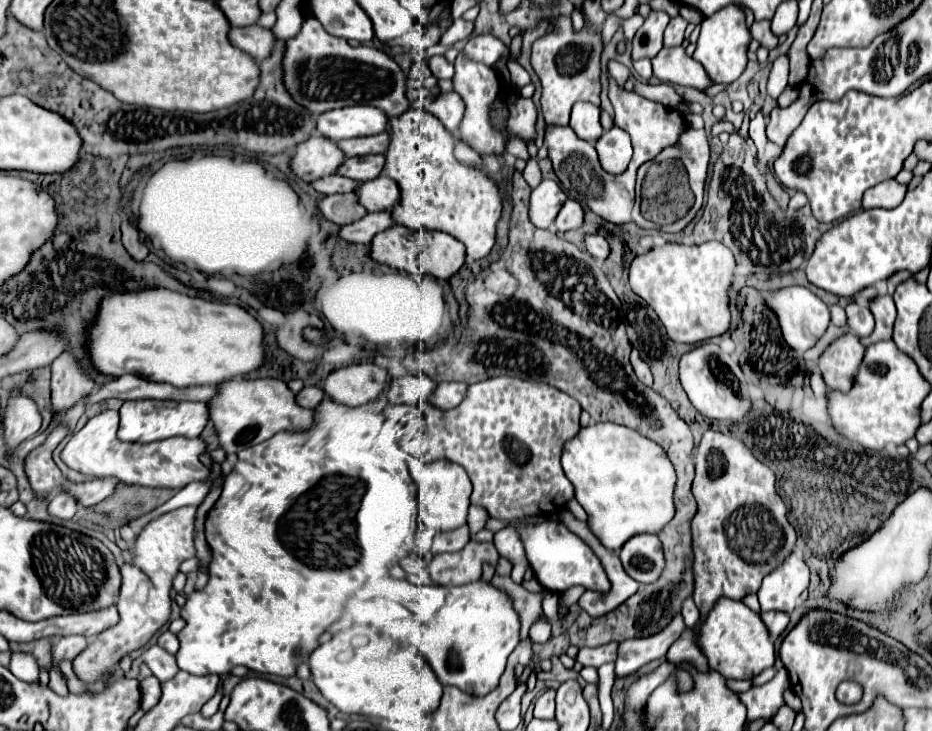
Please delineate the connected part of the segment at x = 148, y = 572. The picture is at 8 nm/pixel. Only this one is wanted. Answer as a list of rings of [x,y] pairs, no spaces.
[[[182,507],[176,511],[170,511],[154,521],[150,521],[144,531],[138,535],[134,543],[134,563],[124,565],[120,569],[122,585],[120,585],[120,597],[118,597],[118,611],[120,611],[120,623],[116,627],[110,627],[108,631],[102,631],[94,641],[90,641],[88,649],[78,655],[76,661],[72,661],[74,673],[84,683],[94,683],[104,673],[112,671],[114,665],[128,655],[134,649],[140,649],[144,643],[150,641],[150,637],[170,621],[170,591],[172,591],[172,579],[180,569],[180,563],[194,557],[194,517],[196,507]]]

